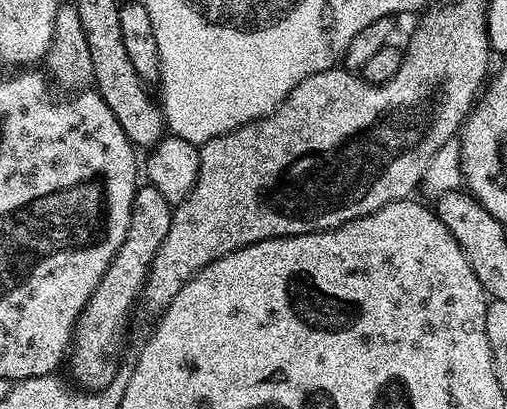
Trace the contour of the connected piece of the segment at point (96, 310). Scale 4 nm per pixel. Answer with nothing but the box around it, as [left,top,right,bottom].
[69,184,172,392]

